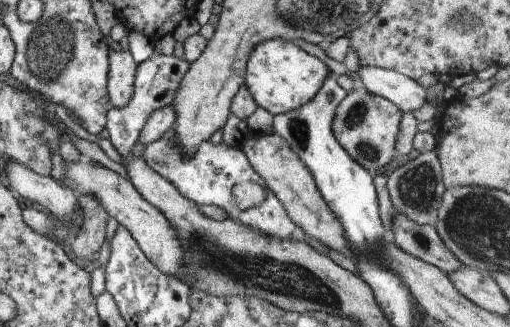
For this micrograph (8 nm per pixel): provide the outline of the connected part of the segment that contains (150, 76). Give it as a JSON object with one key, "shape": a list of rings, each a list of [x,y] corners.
{"shape":[[[156,52],[152,53],[146,61],[137,64],[130,103],[120,108],[110,108],[105,116],[105,128],[108,131],[109,141],[121,158],[125,159],[130,154],[130,149],[136,143],[140,129],[152,111],[172,103],[176,89],[184,77],[184,73],[188,71],[188,67],[190,67],[190,63],[182,57],[157,55]]]}

